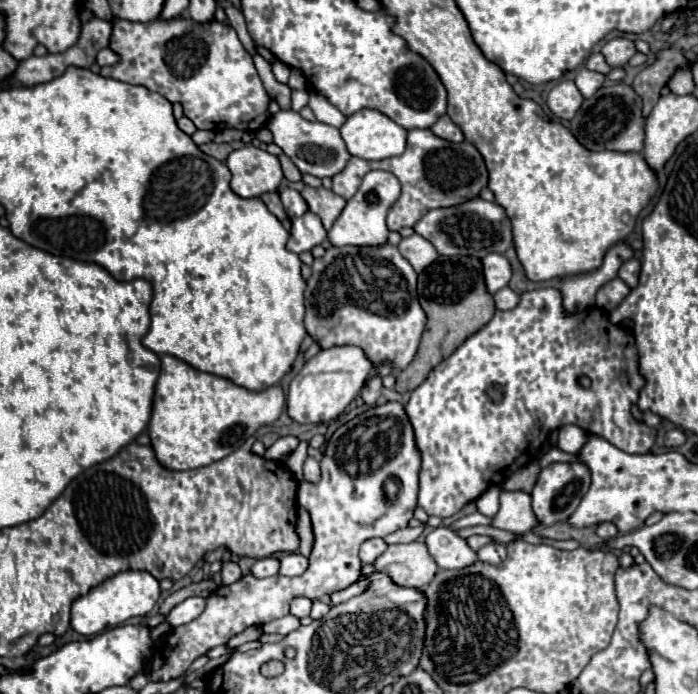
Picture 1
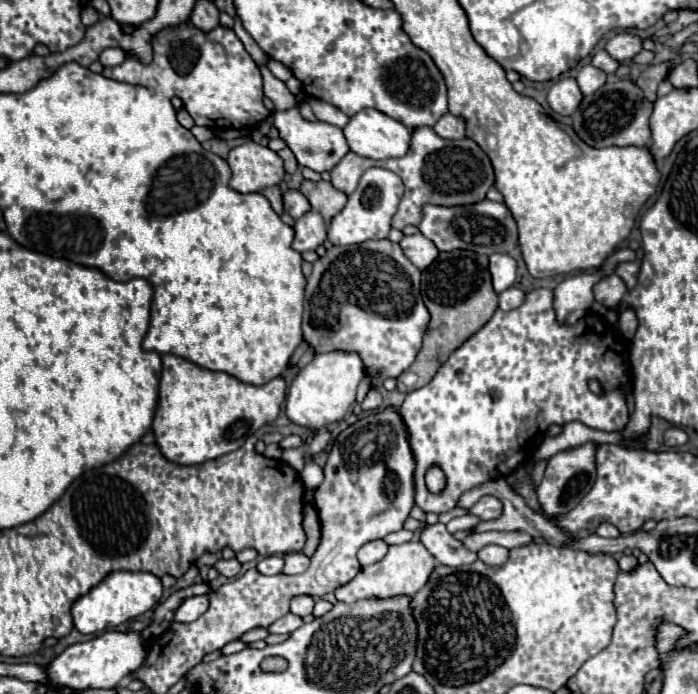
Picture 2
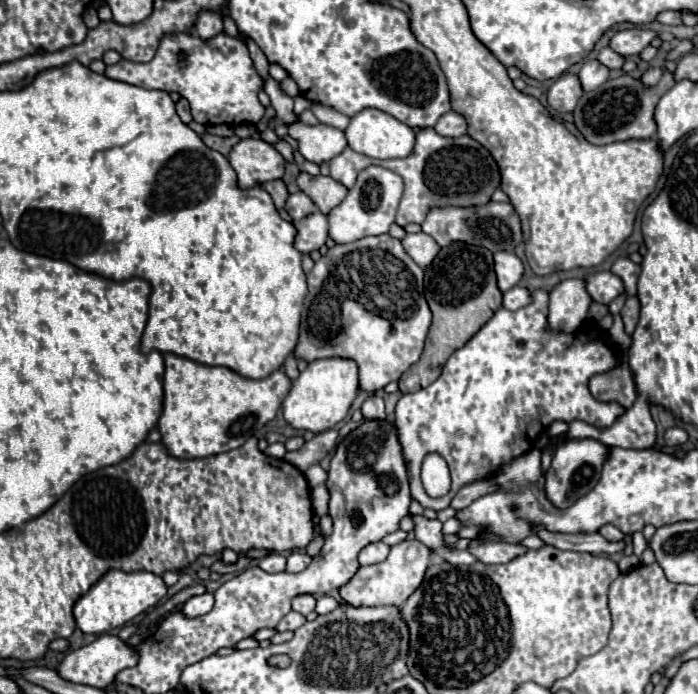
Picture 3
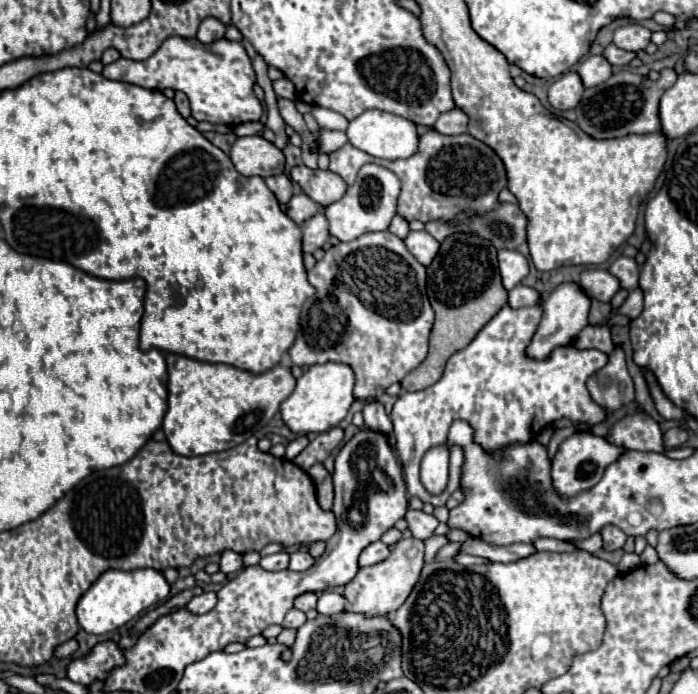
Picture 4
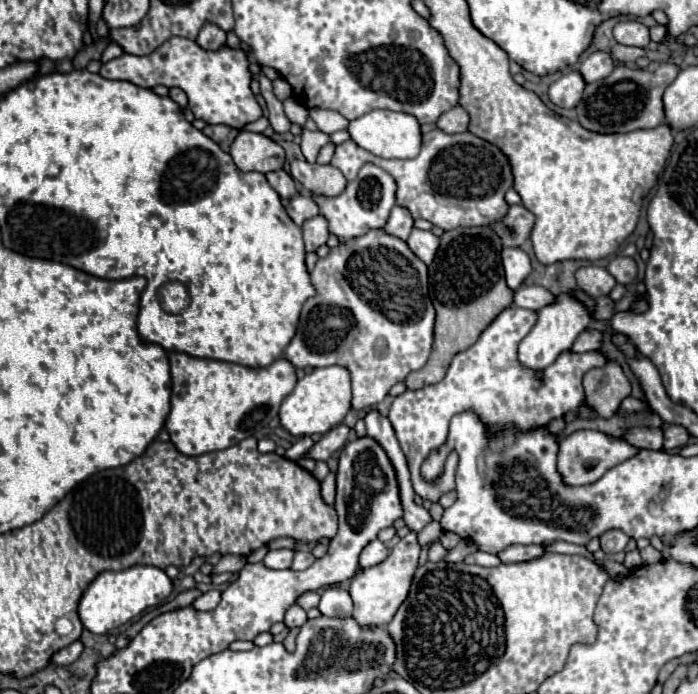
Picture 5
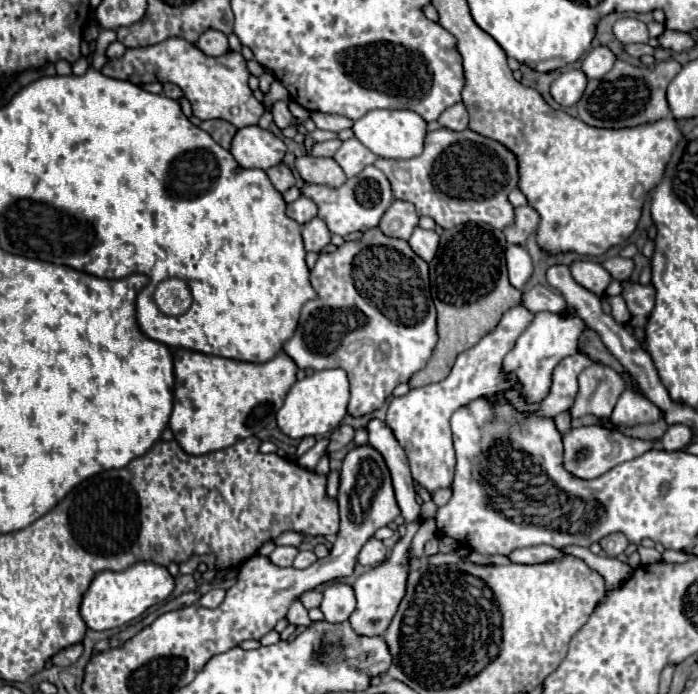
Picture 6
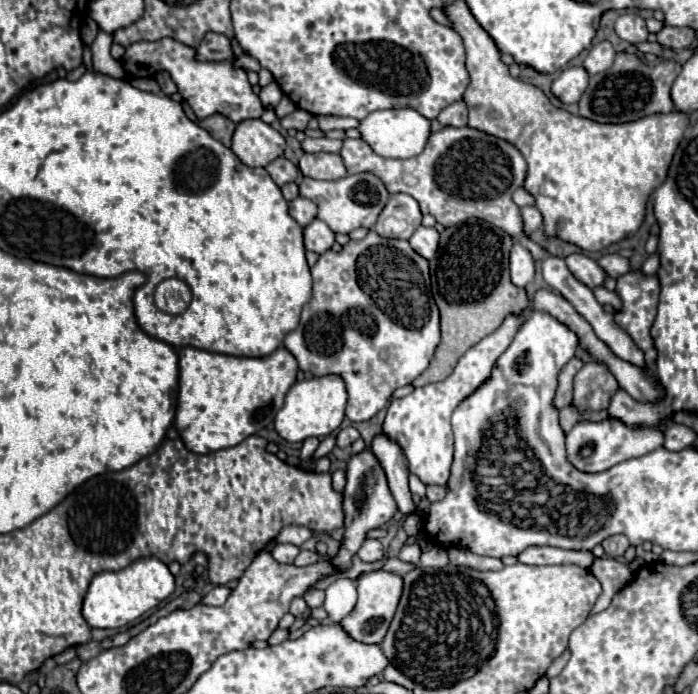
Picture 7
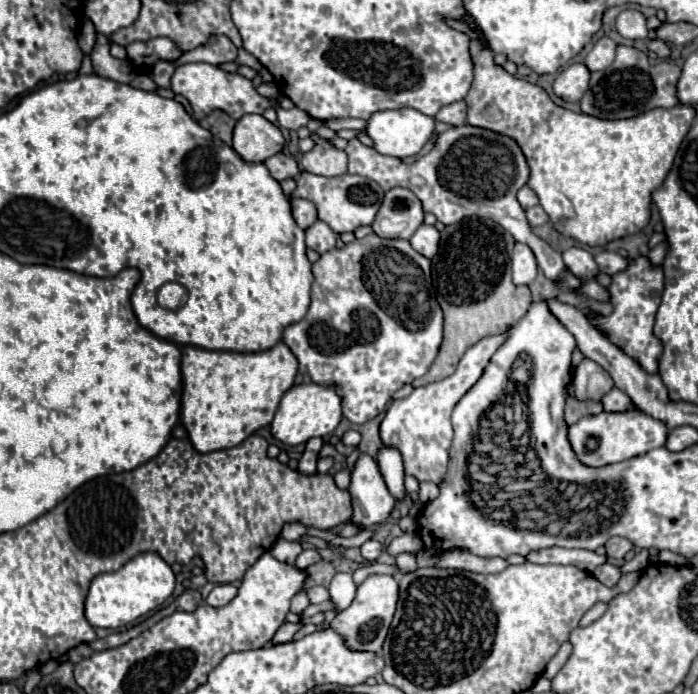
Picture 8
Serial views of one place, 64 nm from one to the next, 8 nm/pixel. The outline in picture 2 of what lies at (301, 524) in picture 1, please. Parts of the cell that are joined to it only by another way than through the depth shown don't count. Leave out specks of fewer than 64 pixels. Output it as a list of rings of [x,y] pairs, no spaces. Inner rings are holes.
[[[308,502],[304,506],[304,530],[306,530],[308,540],[302,552],[306,556],[312,556],[320,542],[320,522],[318,522],[318,510],[314,510],[314,502]]]

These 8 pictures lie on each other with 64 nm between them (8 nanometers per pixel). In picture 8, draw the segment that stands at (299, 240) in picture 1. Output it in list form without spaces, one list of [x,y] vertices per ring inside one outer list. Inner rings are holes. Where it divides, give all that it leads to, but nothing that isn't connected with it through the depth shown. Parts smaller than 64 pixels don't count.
[[[316,220],[308,230],[306,230],[306,246],[316,250],[318,254],[324,254],[336,246],[338,234],[322,220]]]

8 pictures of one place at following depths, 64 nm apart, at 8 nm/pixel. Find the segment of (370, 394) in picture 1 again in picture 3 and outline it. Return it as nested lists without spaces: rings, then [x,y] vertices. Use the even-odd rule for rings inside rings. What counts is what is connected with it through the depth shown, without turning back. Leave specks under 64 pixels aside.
[[[372,394],[372,396],[362,404],[362,414],[364,414],[366,420],[386,420],[382,396]]]

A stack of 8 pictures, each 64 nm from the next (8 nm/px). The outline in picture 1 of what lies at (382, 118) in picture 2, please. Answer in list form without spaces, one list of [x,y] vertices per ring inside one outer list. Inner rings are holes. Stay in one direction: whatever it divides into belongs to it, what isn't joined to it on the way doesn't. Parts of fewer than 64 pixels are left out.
[[[360,110],[348,116],[340,134],[352,156],[364,160],[384,160],[406,150],[408,130],[398,126],[378,110]]]

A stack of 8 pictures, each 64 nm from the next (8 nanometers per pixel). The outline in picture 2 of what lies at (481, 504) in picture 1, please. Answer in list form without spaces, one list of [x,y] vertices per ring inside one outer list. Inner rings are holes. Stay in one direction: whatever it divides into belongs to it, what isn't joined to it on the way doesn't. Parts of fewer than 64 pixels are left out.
[[[484,496],[468,512],[472,516],[478,516],[480,520],[496,520],[502,514],[502,502],[494,496]]]

